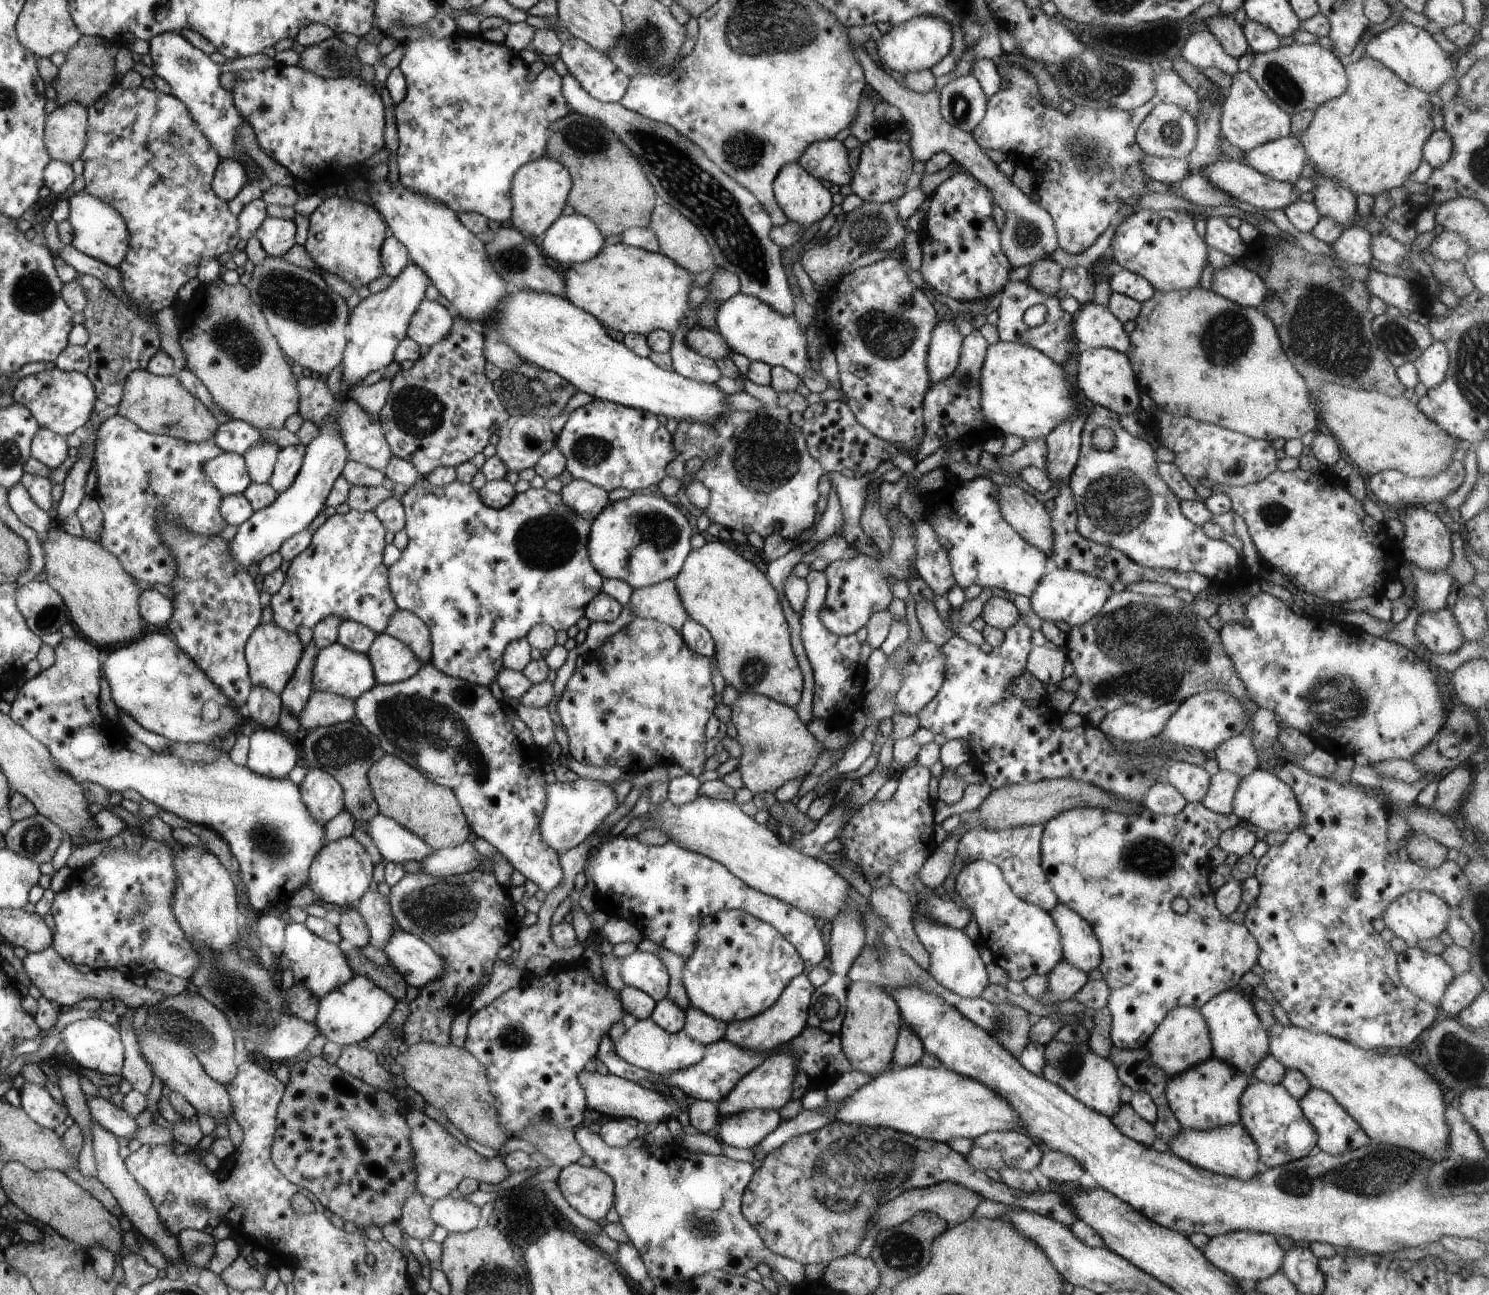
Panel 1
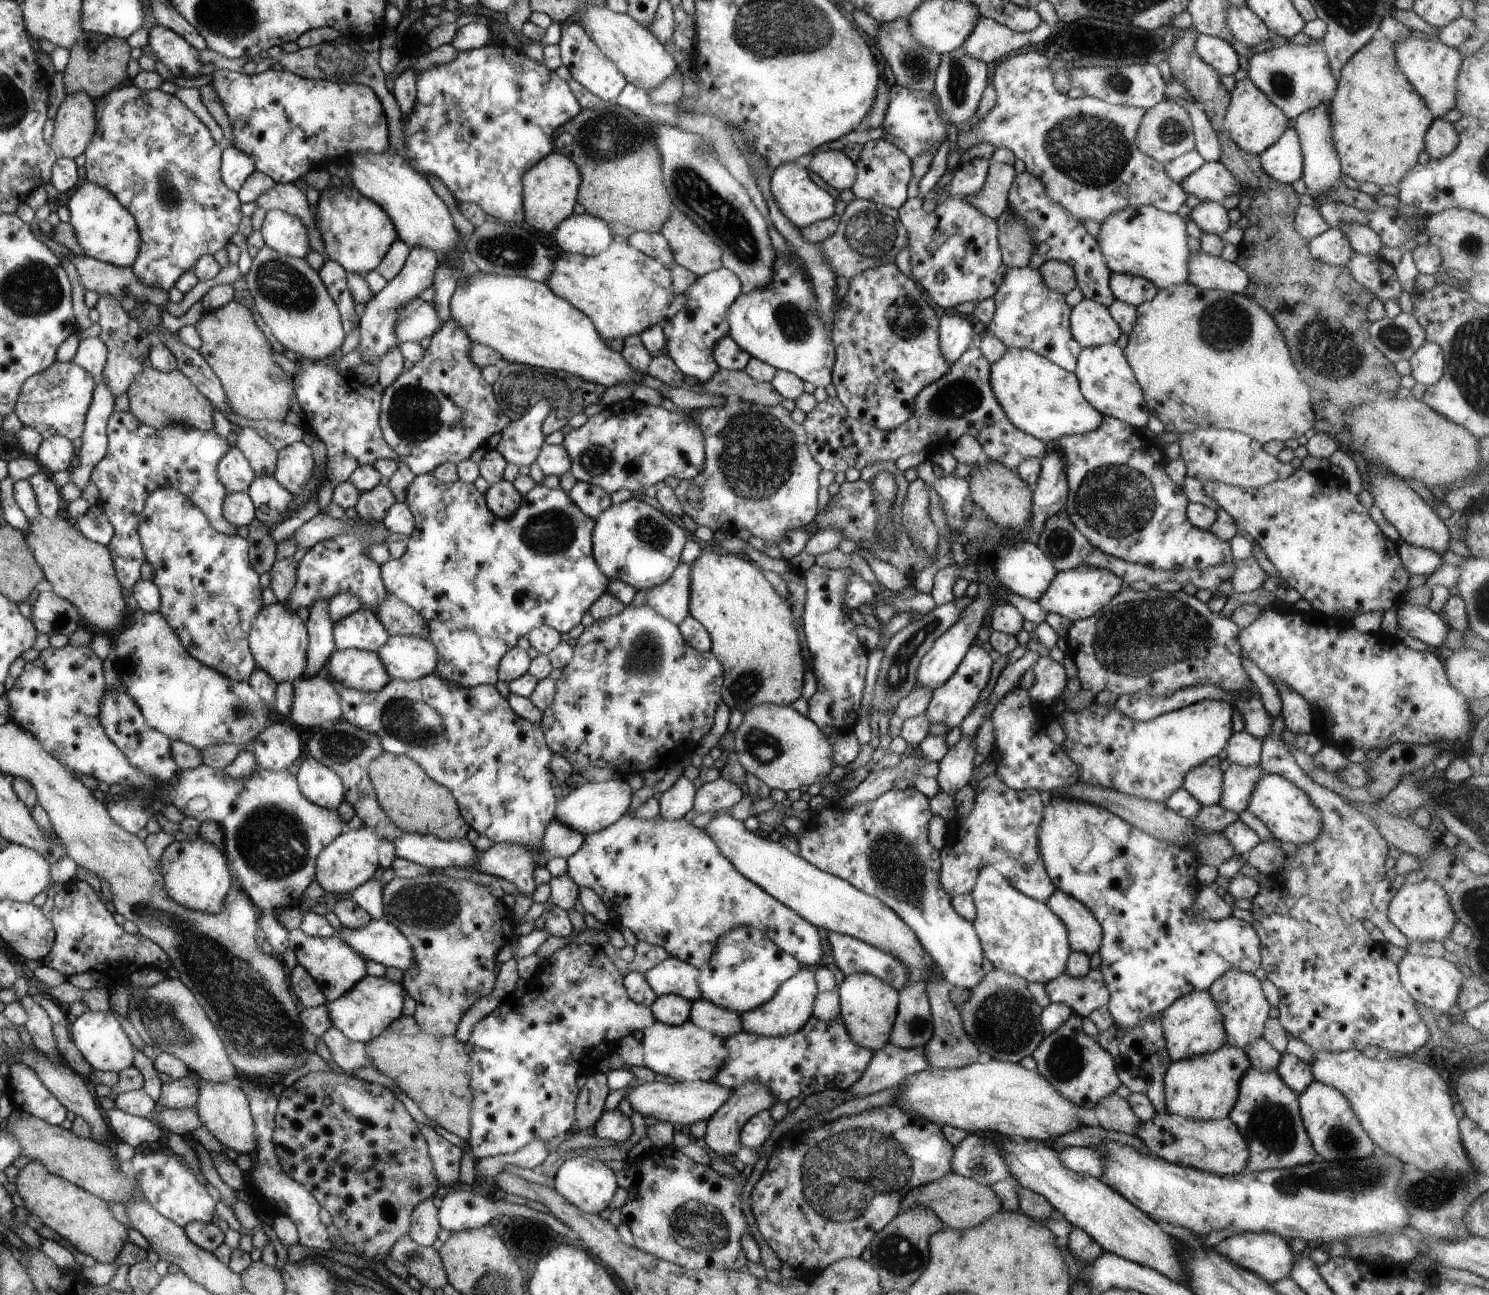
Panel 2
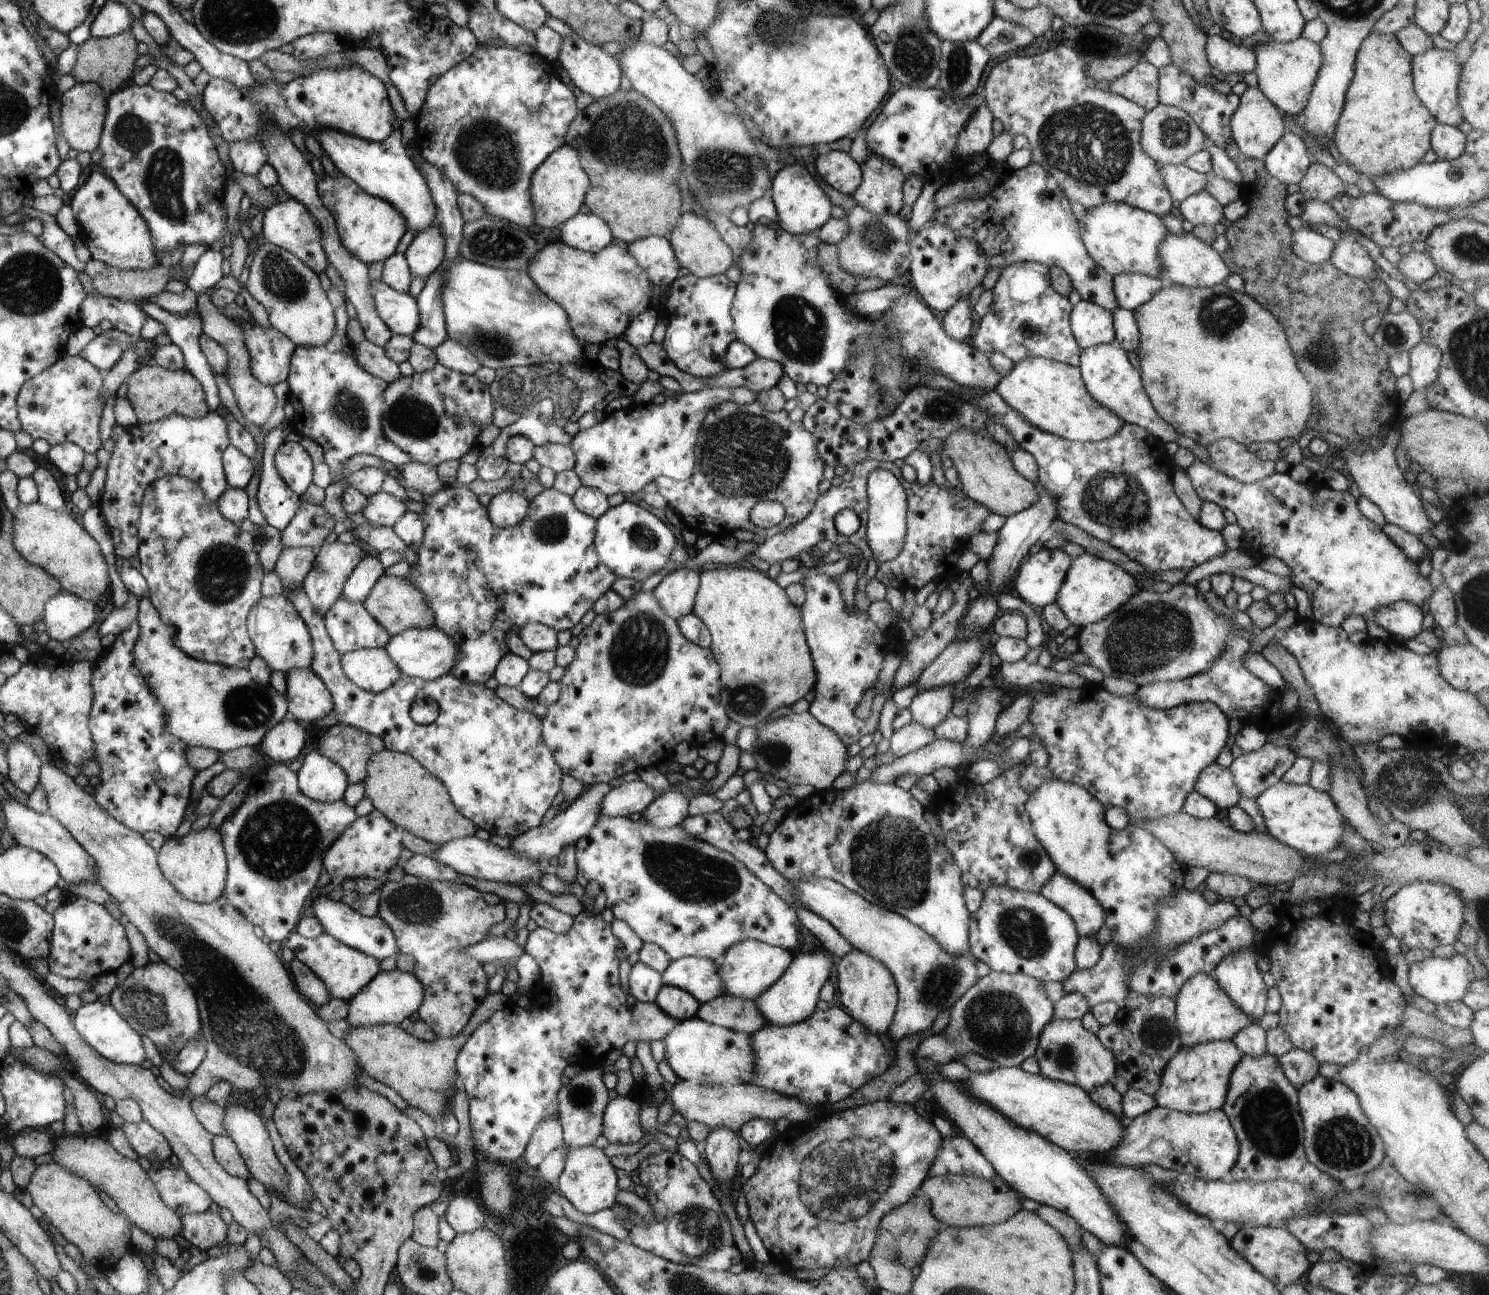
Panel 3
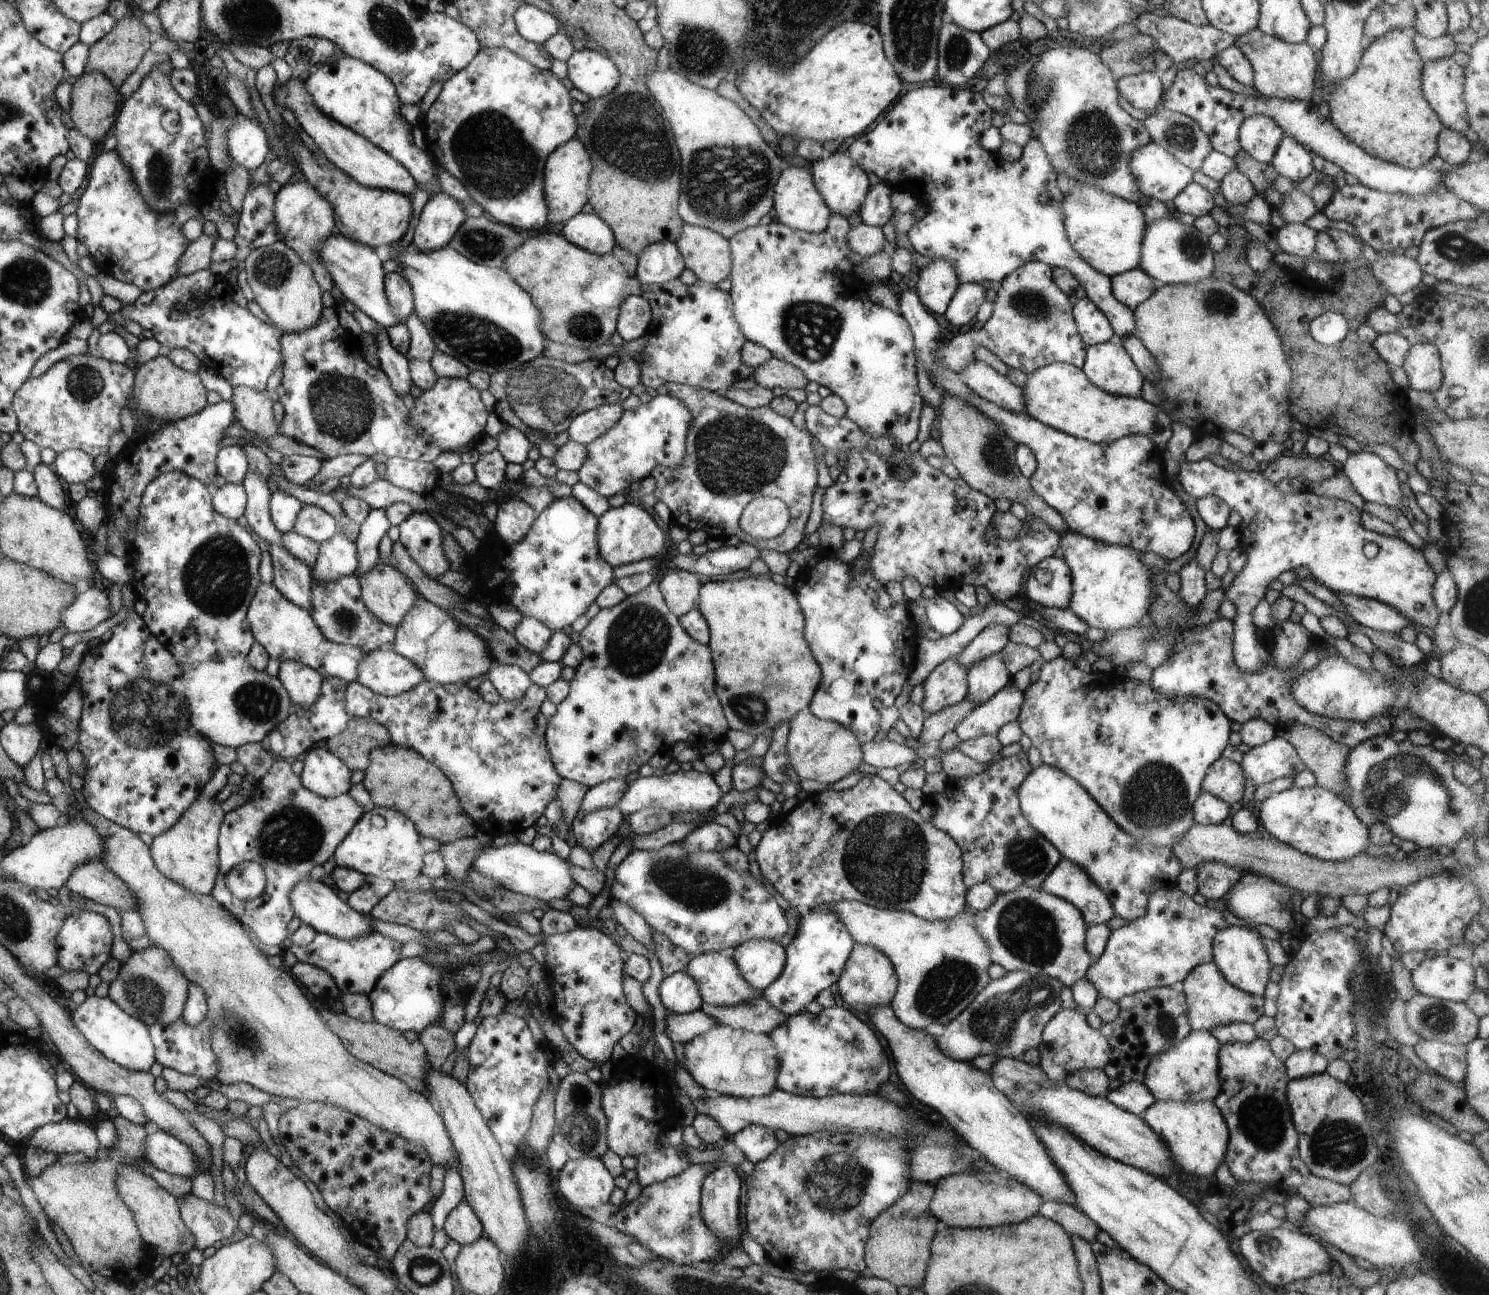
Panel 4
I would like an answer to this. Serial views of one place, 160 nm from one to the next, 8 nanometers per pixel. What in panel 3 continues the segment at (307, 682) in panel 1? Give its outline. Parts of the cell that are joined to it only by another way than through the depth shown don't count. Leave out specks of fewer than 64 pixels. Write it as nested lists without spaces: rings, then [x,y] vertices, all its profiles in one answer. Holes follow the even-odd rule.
[[[325,542],[320,547],[301,588],[322,616],[342,595],[346,579],[365,555],[359,542]]]

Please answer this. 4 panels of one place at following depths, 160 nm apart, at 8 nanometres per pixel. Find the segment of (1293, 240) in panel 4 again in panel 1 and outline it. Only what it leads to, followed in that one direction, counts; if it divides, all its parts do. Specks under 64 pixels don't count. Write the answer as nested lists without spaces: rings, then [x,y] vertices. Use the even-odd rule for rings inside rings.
[[[1346,227],[1329,247],[1338,259],[1348,264],[1372,266],[1371,236],[1360,227]]]

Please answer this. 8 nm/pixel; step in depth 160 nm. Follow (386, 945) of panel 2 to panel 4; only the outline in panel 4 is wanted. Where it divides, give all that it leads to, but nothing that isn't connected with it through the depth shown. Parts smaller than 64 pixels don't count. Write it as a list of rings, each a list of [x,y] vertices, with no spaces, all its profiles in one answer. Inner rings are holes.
[[[312,878],[301,880],[292,888],[289,897],[296,918],[300,918],[302,924],[311,926],[317,933],[326,933],[348,940],[376,931],[362,913],[350,908],[349,904],[338,898],[332,886],[326,886],[322,881]]]

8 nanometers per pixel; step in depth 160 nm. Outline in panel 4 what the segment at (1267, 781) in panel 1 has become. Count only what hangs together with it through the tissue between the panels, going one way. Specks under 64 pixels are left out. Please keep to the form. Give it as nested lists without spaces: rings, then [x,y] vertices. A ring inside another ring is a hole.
[[[1322,787],[1286,789],[1260,804],[1258,819],[1266,830],[1284,844],[1323,861],[1345,861],[1368,848],[1369,827],[1362,824],[1353,808],[1332,790]]]

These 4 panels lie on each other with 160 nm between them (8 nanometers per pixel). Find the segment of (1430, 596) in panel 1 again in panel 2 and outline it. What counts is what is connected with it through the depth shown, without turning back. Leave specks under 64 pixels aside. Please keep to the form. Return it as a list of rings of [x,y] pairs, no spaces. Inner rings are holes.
[[[1402,539],[1396,542],[1398,556],[1409,575],[1432,576],[1445,564],[1439,554],[1434,550],[1418,548],[1412,544],[1406,544]]]

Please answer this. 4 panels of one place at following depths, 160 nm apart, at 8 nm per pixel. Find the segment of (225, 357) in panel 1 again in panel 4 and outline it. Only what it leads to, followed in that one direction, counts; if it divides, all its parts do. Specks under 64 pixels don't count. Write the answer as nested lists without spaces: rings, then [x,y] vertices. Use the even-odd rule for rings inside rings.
[[[234,387],[231,403],[236,410],[236,420],[249,432],[261,438],[272,438],[280,432],[272,401],[264,394],[248,387]]]

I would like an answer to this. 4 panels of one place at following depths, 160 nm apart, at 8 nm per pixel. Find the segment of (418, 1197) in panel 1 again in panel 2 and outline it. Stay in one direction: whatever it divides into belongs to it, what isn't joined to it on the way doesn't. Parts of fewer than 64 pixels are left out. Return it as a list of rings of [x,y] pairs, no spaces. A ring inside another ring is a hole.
[[[426,1198],[421,1204],[414,1208],[414,1213],[410,1219],[411,1226],[408,1236],[418,1245],[424,1247],[432,1247],[438,1232],[440,1232],[441,1224],[438,1224],[438,1210],[432,1204],[434,1198]]]

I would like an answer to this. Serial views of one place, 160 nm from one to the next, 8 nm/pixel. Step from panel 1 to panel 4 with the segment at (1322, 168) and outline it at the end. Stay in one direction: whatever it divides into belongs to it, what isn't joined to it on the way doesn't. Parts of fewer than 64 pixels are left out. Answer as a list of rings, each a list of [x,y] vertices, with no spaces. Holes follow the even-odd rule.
[[[1396,27],[1386,31],[1366,47],[1358,68],[1329,88],[1327,102],[1330,120],[1366,154],[1409,169],[1422,167],[1437,153],[1437,138],[1445,127],[1423,96],[1424,65],[1425,62],[1415,48],[1412,28]]]

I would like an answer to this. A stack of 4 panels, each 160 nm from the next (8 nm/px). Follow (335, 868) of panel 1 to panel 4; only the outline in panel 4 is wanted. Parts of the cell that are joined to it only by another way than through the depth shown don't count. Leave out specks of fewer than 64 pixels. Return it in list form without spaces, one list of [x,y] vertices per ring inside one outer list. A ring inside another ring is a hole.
[[[372,806],[339,845],[334,860],[338,867],[354,869],[365,876],[372,875],[407,886],[418,874],[422,874],[425,866],[420,836],[417,825],[404,813],[396,809]]]

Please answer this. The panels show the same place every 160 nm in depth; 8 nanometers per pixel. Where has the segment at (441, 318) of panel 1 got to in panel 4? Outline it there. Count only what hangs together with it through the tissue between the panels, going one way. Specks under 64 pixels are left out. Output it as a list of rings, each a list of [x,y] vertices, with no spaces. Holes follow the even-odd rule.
[[[332,232],[317,250],[317,258],[326,267],[326,270],[329,270],[335,286],[341,291],[342,298],[350,301],[357,309],[373,318],[386,330],[400,323],[385,295],[383,262],[370,245],[359,243],[344,233]]]

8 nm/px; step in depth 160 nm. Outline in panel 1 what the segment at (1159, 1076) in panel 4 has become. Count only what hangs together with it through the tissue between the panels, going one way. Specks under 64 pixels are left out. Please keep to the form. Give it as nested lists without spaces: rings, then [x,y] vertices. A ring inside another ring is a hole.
[[[1213,1057],[1198,1066],[1192,1066],[1190,1070],[1182,1072],[1182,1075],[1167,1080],[1166,1101],[1172,1114],[1184,1129],[1206,1131],[1239,1124],[1240,1100],[1251,1078],[1238,1072],[1238,1068],[1230,1066],[1228,1062]]]

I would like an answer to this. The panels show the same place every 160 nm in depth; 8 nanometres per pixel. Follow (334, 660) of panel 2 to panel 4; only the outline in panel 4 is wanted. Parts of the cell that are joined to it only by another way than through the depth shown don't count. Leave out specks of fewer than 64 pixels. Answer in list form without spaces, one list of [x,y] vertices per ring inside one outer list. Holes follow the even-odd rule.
[[[384,646],[370,651],[359,665],[358,682],[379,695],[395,697],[426,680],[423,670],[408,657]]]

